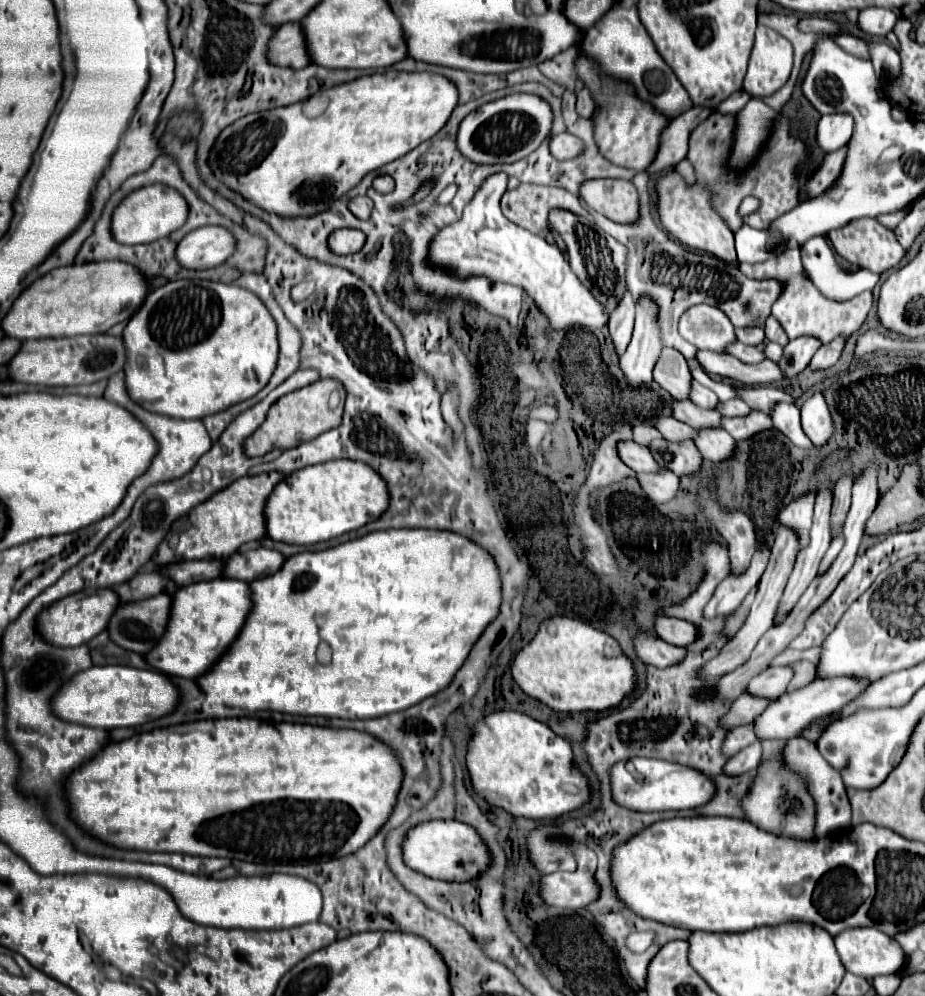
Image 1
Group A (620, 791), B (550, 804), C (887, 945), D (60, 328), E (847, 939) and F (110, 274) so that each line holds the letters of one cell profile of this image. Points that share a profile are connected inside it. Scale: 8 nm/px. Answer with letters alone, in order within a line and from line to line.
A
B
C E
D F

